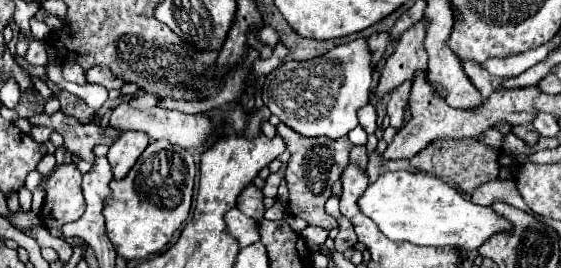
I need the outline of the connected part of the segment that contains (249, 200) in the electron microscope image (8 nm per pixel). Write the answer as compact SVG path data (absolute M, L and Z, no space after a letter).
M249 184L249 186L239 194L239 198L237 198L237 208L239 208L243 214L247 214L247 216L253 216L253 218L263 220L265 208L263 208L263 194L261 194L261 190L259 190L257 186Z

